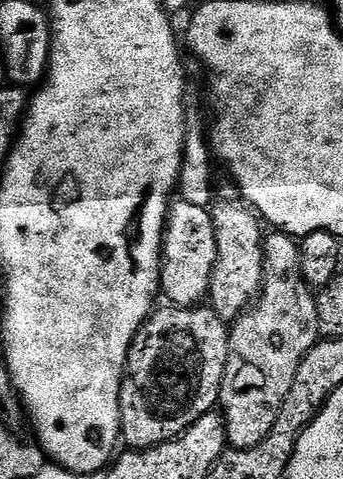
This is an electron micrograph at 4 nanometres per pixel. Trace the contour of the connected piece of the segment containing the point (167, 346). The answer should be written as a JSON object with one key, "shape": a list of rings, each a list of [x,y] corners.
{"shape":[[[169,304],[155,309],[142,326],[141,337],[166,338],[162,351],[158,354],[155,366],[141,366],[138,360],[131,361],[128,367],[128,380],[122,383],[122,400],[120,424],[122,425],[121,441],[126,442],[131,451],[151,450],[173,438],[179,438],[184,431],[192,428],[200,416],[211,413],[219,405],[222,397],[222,381],[228,364],[230,351],[230,331],[227,323],[216,316],[216,312],[200,306],[172,306]]]}

